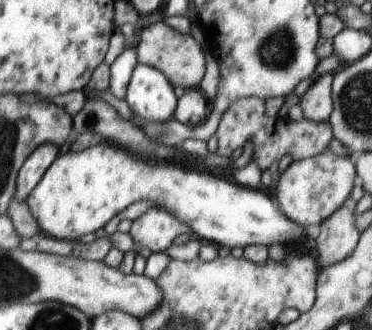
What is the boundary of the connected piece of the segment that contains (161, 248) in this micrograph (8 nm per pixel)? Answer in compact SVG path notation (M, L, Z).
M152 207L132 221L128 232L134 248L142 253L164 252L172 243L172 239L180 233L188 233L190 229L165 210Z

